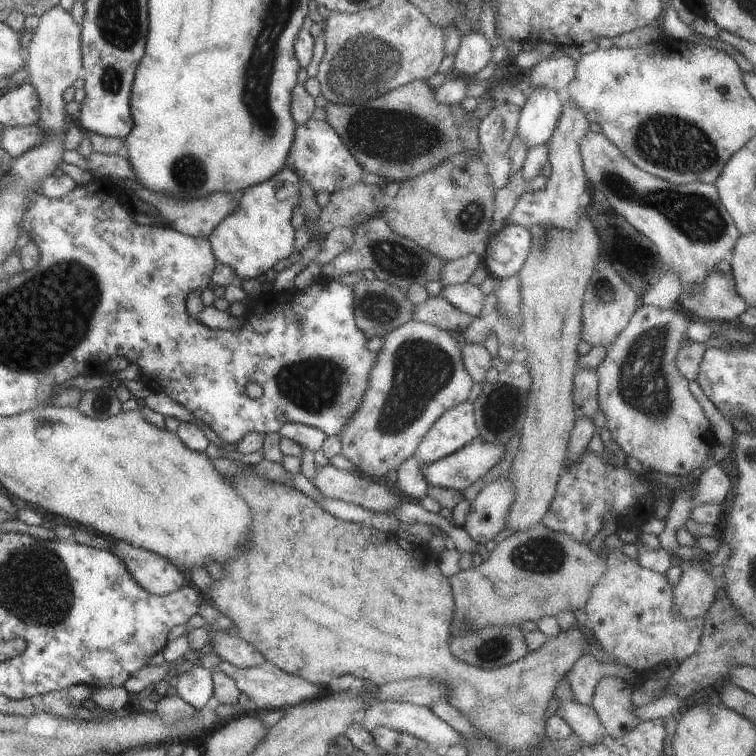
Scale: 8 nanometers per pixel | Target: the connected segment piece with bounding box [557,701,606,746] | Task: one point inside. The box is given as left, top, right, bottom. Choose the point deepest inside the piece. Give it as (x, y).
(583, 720)

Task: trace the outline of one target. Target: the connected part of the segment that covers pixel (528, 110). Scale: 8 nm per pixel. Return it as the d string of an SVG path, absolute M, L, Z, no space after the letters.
M539 88L528 93L517 124L517 137L528 149L546 145L556 128L562 100L552 89Z

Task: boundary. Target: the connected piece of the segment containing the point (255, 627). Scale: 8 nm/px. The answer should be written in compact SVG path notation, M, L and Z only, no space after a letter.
M246 474L230 478L236 492L251 506L256 526L250 532L250 544L248 544L246 554L242 554L236 560L230 560L228 566L224 566L224 578L213 581L208 591L208 596L214 600L216 608L223 615L229 616L233 620L233 626L238 627L238 636L253 644L266 661L271 662L274 666L285 670L287 673L302 677L304 680L316 683L321 687L335 685L338 677L343 674L352 674L357 677L358 681L368 680L376 686L382 683L402 681L403 679L414 677L428 677L429 679L437 680L447 688L447 697L450 704L464 716L467 716L467 719L477 728L479 733L490 737L497 744L498 748L506 746L509 752L531 751L548 737L544 730L546 720L544 713L546 708L548 708L550 698L553 696L553 690L557 682L573 667L573 664L576 664L582 655L590 652L590 646L593 644L590 639L584 638L580 628L548 638L540 648L537 648L535 651L528 651L528 654L520 660L497 669L486 670L481 669L479 666L462 662L450 652L449 647L451 636L449 626L453 619L455 605L451 582L446 573L436 565L434 556L430 552L428 554L420 553L420 558L418 558L416 550L410 552L402 549L397 545L394 536L388 532L381 532L362 523L344 521L334 517L331 513L322 509L312 497L300 492L288 481L274 484L267 479Z

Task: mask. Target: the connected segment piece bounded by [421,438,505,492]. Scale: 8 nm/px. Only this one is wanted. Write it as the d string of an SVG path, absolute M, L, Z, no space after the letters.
M474 438L455 453L428 463L421 470L428 485L462 492L498 465L504 453L505 445Z

